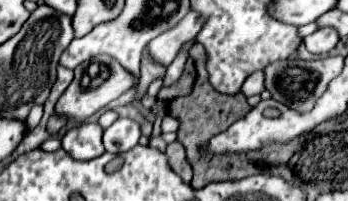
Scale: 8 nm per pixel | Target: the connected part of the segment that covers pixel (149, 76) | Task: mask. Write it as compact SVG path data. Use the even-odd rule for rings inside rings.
M143 52L143 60L141 60L141 82L139 82L139 92L137 98L141 98L149 86L149 82L157 76L163 76L165 68L163 66L155 66L155 62L147 62L147 52Z

